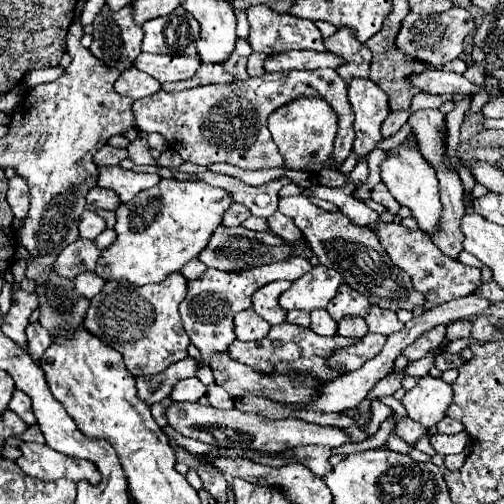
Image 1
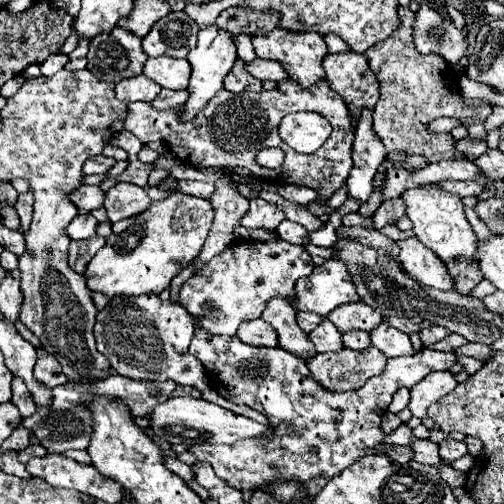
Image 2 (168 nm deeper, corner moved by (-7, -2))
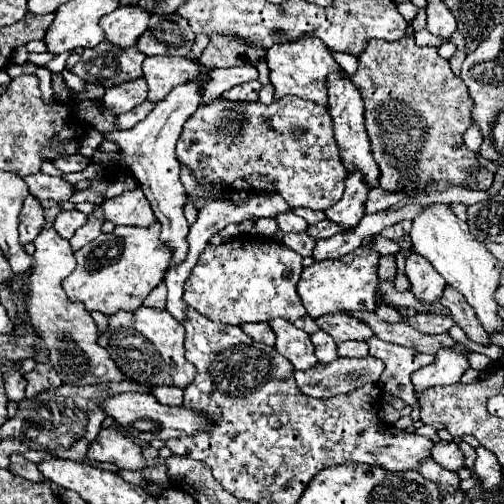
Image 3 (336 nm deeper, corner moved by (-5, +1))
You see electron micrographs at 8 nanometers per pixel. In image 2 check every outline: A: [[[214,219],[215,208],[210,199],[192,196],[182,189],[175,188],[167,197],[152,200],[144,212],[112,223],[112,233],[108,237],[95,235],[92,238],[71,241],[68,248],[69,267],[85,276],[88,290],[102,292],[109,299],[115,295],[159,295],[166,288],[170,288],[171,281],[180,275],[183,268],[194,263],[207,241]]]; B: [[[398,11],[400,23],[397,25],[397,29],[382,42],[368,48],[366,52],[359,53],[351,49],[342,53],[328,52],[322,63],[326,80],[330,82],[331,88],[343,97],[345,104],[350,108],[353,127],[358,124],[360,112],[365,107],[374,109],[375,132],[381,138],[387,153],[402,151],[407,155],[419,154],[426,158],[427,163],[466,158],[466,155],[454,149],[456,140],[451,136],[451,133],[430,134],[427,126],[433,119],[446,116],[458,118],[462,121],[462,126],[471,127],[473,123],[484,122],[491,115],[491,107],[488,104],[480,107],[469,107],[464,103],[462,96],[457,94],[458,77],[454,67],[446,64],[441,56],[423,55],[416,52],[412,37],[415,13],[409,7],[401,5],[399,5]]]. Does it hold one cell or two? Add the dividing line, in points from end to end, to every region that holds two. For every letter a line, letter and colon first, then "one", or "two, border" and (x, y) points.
A: two, border (106, 237), (103, 246), (86, 263), (86, 267), (83, 270), (84, 274)
B: two, border (364, 53), (368, 67), (379, 83), (379, 97), (374, 109)

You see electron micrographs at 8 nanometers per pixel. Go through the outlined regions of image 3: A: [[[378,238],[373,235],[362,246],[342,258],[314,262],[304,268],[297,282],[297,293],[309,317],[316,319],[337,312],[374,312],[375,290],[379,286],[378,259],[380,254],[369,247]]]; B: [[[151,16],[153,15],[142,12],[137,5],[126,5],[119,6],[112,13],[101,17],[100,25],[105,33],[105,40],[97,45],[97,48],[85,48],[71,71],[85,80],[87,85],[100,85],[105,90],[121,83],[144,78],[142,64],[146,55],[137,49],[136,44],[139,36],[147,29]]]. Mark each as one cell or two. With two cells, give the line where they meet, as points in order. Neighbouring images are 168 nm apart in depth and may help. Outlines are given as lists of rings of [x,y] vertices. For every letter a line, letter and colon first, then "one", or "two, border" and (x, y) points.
A: one
B: two, border (105, 40), (121, 49), (132, 45), (135, 46)

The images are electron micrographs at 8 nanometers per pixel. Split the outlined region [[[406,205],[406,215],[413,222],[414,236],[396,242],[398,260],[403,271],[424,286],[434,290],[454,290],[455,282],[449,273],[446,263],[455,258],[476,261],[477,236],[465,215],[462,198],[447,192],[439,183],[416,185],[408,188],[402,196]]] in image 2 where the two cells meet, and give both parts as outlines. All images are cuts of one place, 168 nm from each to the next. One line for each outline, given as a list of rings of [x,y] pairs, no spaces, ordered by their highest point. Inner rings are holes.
[[[439,183],[416,185],[416,188],[408,188],[402,196],[406,205],[406,215],[413,222],[412,232],[420,243],[435,252],[443,262],[455,258],[463,258],[476,261],[477,236],[465,215],[465,206],[462,198],[457,194],[447,192],[439,186]]]
[[[417,236],[404,238],[396,244],[400,266],[410,278],[434,290],[454,290],[454,278],[449,273],[446,262],[420,243]]]

